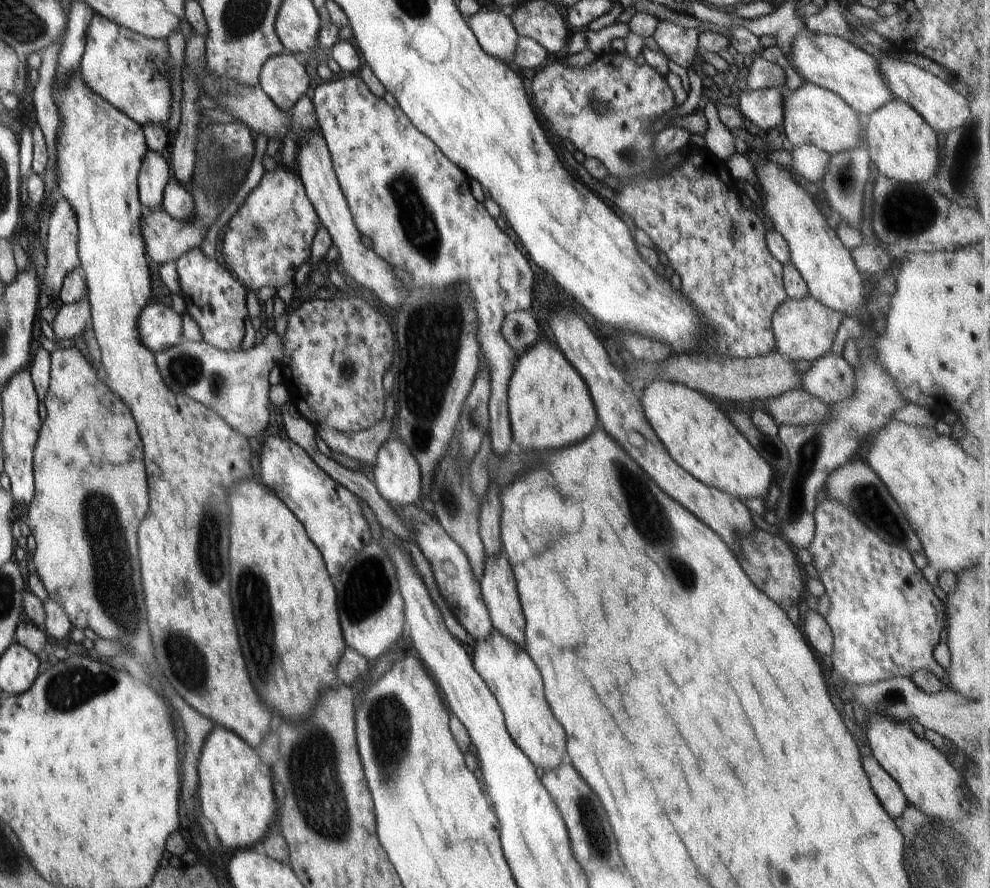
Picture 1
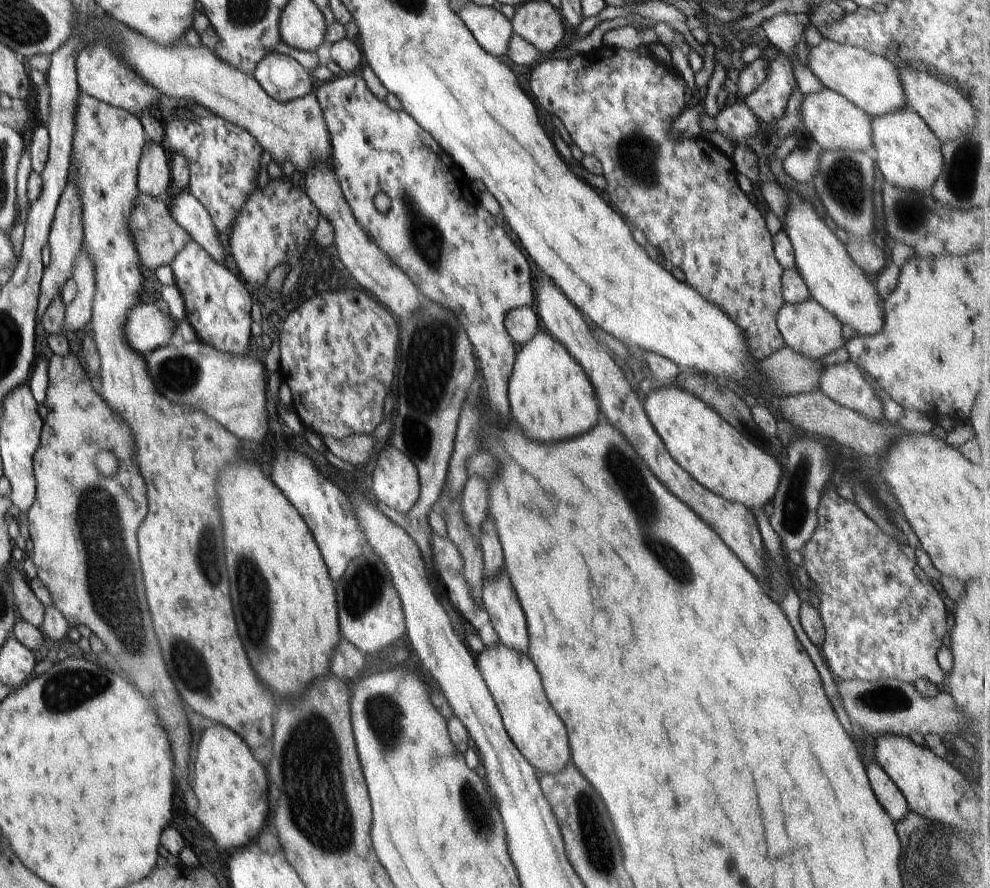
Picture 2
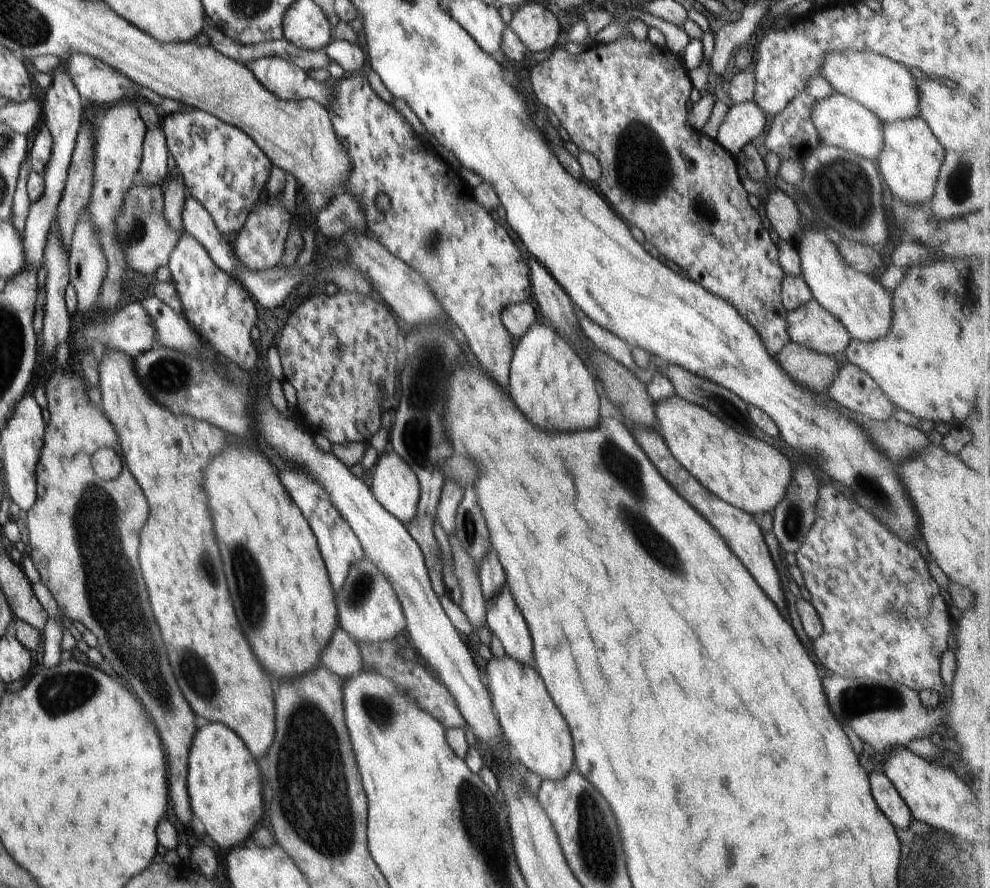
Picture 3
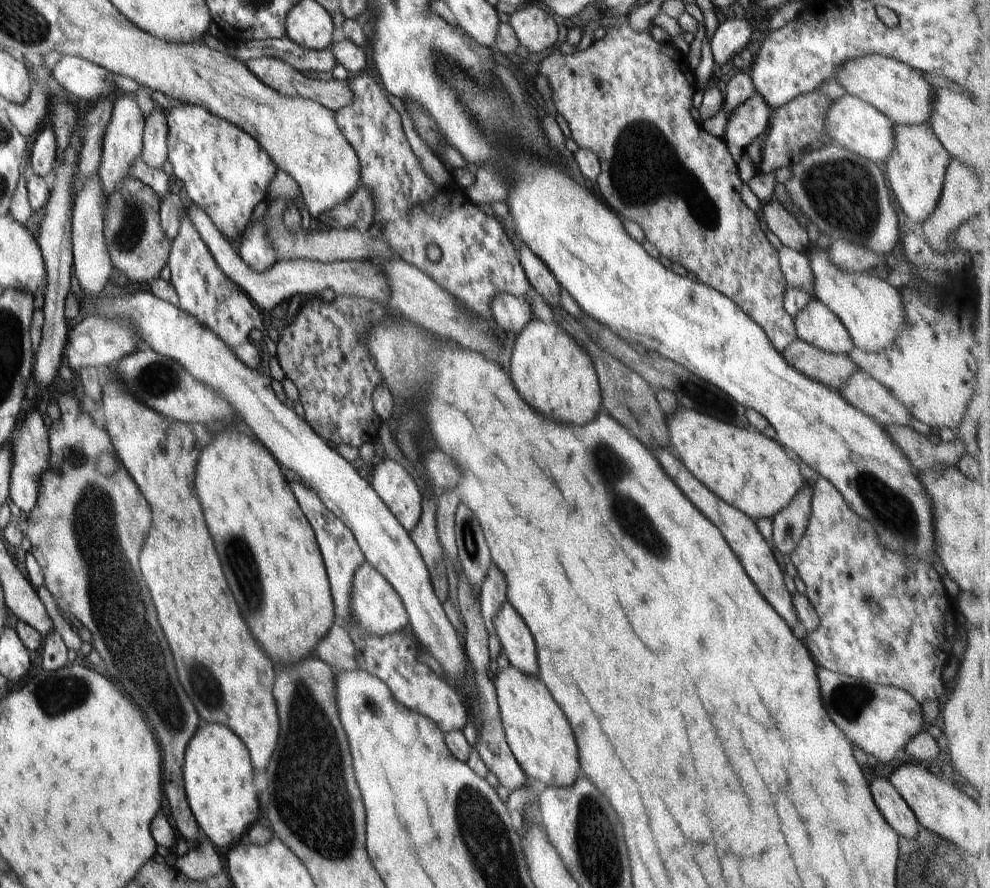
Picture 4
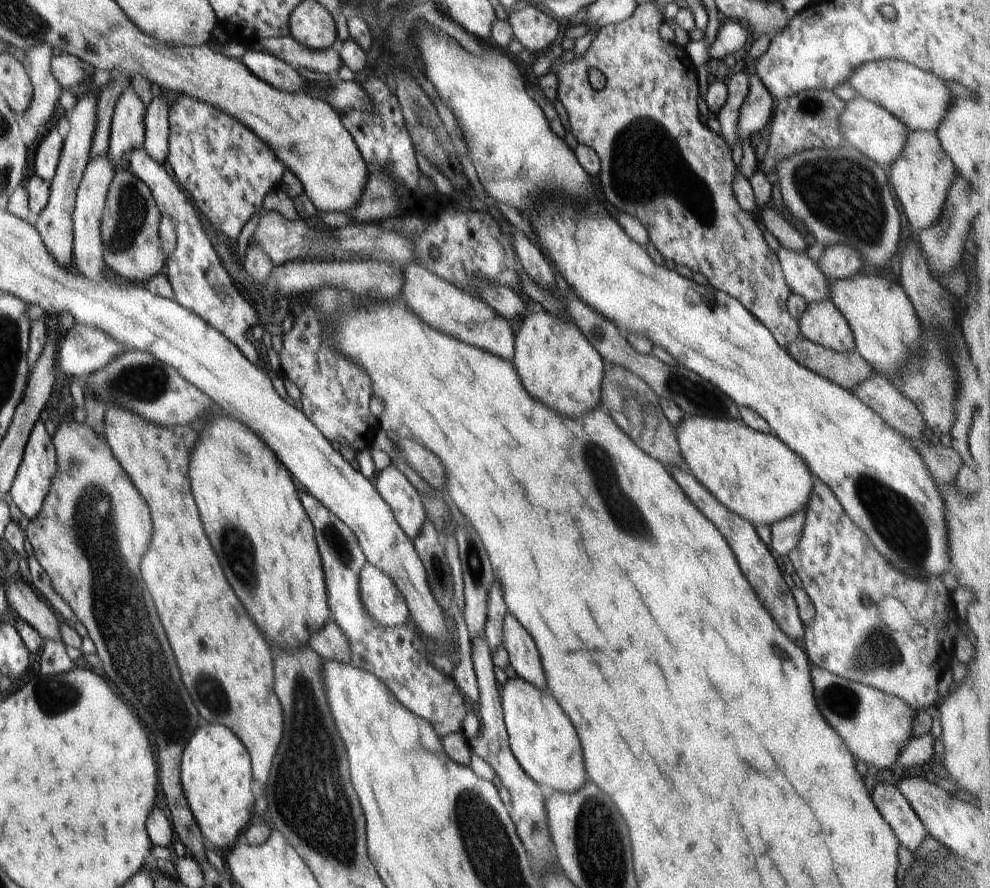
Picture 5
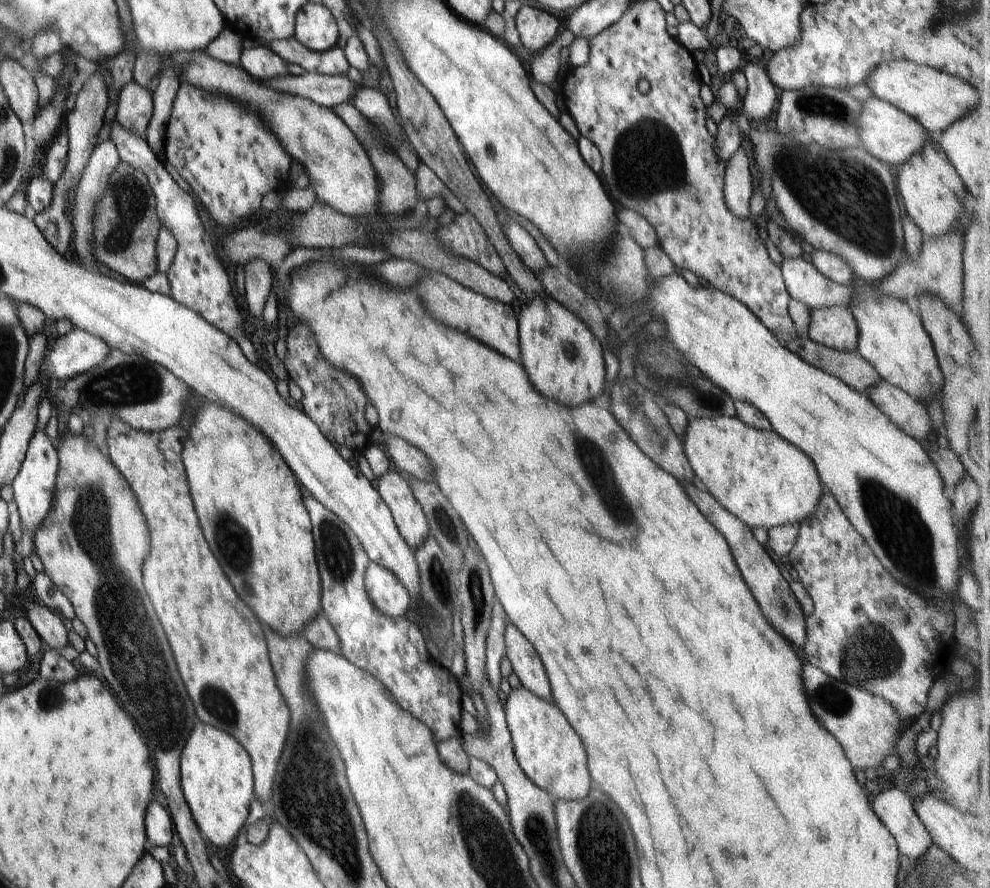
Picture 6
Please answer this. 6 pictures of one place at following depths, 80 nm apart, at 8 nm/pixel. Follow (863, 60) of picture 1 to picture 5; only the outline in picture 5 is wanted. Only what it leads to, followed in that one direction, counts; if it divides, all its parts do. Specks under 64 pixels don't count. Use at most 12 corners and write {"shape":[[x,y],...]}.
{"shape":[[915,61],[853,70],[850,86],[912,130],[934,131],[954,96]]}

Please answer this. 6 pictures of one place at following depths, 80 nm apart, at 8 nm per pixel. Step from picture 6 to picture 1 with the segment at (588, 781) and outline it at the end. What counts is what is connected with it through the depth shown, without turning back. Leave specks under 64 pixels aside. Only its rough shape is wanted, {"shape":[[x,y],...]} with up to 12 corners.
{"shape":[[475,640],[474,669],[512,741],[535,768],[558,768],[566,734],[523,648]]}

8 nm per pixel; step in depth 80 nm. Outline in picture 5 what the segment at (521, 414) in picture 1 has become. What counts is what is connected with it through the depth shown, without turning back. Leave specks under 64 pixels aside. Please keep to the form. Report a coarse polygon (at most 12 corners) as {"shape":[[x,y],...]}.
{"shape":[[572,320],[515,325],[524,390],[570,418],[601,402],[604,360]]}

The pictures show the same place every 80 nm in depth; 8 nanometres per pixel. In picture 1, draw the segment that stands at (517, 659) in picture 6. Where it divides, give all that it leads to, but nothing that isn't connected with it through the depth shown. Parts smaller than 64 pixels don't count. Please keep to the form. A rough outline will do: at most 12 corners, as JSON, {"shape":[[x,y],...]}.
{"shape":[[504,553],[479,584],[493,628],[526,646],[525,617]]}

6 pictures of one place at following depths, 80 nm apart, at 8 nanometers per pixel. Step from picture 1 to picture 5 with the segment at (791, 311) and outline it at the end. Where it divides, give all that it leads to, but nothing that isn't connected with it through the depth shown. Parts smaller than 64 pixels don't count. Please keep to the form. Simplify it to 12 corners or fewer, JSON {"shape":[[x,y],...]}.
{"shape":[[830,301],[808,304],[797,323],[814,344],[857,350],[846,319]]}

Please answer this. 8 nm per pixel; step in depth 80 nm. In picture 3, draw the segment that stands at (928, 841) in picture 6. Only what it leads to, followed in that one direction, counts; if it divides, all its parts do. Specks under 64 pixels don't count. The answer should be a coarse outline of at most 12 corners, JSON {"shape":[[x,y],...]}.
{"shape":[[885,774],[868,776],[878,808],[896,829],[913,814]]}

